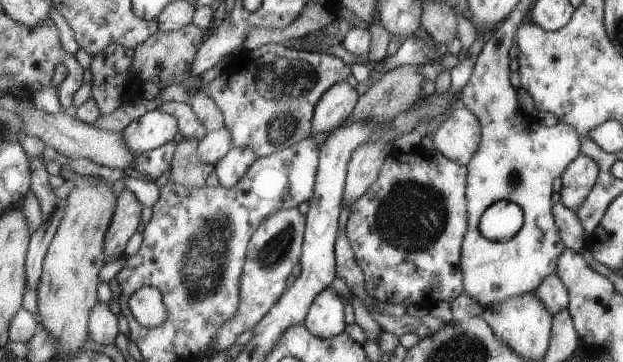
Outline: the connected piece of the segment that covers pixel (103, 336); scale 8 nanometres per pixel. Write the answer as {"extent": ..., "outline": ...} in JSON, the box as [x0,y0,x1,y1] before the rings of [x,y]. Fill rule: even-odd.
{"extent":[89,302,118,344],"outline":[[[98,302],[89,320],[90,338],[98,344],[114,344],[118,330],[118,316],[110,310],[109,302]]]}

